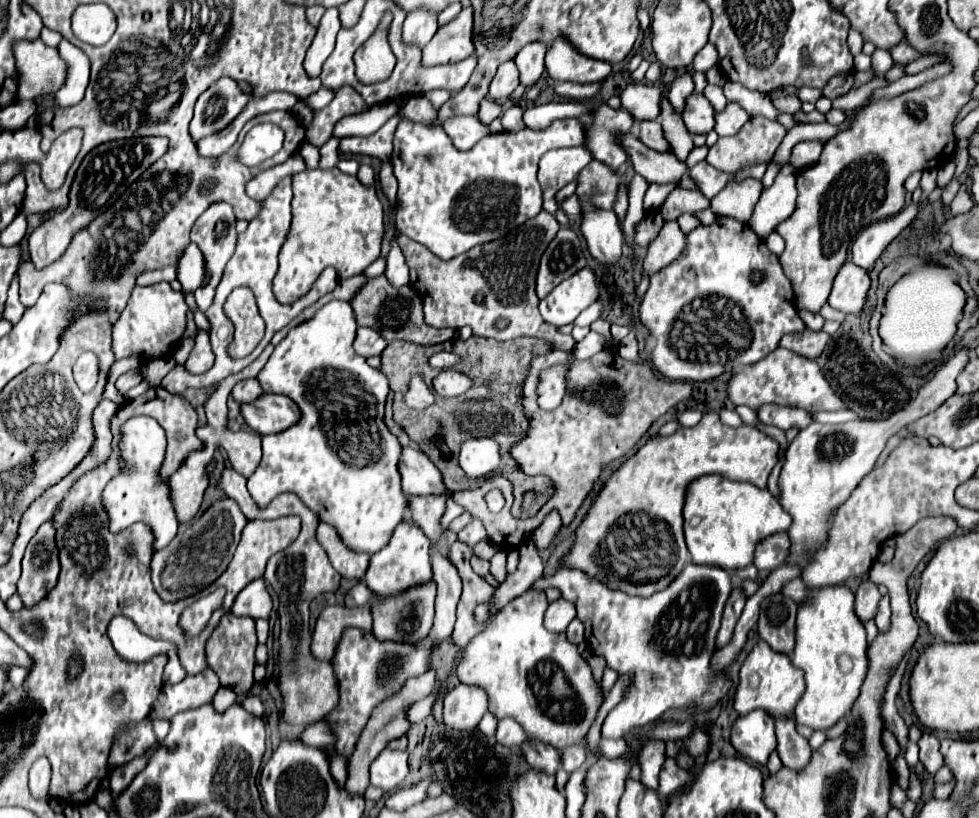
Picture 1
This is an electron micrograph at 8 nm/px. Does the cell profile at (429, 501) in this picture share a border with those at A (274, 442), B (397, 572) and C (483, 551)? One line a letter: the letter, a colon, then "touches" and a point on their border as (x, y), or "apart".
A: touches (407, 506)
B: touches (421, 529)
C: apart

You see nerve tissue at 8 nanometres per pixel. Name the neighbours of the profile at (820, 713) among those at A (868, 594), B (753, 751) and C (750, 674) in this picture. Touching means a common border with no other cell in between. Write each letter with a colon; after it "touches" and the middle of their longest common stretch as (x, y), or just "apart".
A: touches (854, 609)
B: apart
C: touches (804, 682)

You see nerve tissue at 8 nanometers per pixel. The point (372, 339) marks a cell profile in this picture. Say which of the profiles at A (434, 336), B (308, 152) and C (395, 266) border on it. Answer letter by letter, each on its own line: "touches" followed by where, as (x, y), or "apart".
A: touches (374, 330)
B: apart
C: apart

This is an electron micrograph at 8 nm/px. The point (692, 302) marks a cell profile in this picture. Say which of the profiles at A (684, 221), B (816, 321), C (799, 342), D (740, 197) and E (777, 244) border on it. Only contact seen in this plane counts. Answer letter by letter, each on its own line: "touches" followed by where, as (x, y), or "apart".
A: touches (693, 229)
B: touches (802, 319)
C: touches (790, 333)
D: touches (733, 217)
E: touches (769, 249)

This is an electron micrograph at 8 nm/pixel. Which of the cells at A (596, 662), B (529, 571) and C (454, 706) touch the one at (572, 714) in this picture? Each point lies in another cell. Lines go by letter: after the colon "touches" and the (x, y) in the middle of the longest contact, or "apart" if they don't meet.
A: touches (592, 675)
B: touches (514, 598)
C: touches (481, 688)

